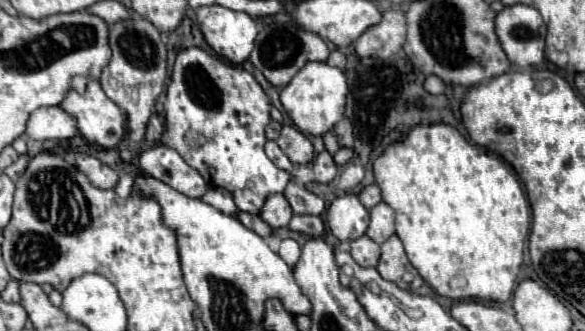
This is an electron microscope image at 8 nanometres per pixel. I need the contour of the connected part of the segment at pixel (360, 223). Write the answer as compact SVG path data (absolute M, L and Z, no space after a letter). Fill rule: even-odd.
M343 195L329 205L327 223L339 241L353 241L365 233L369 211L361 205L357 195Z

